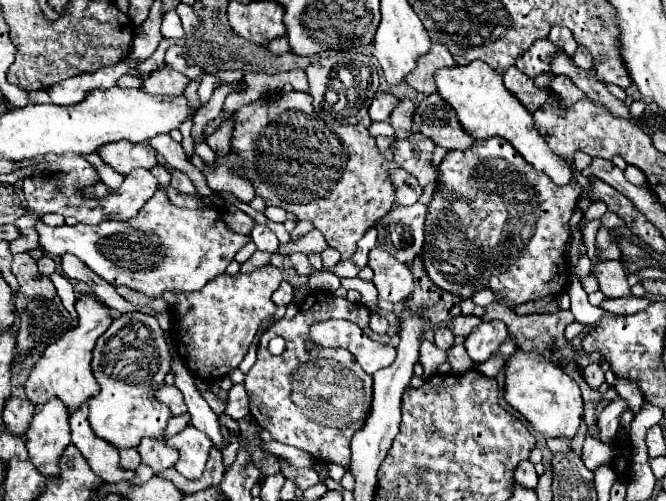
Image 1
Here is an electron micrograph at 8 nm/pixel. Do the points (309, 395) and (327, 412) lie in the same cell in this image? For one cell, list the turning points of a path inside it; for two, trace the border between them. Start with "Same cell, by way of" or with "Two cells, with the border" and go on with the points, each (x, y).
Same cell, by way of (317, 403)

